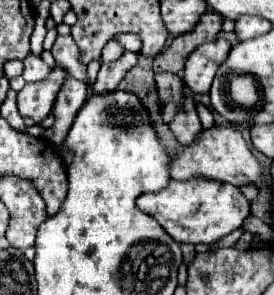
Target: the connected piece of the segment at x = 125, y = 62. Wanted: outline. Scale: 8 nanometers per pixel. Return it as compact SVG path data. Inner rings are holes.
M125 51L123 57L113 63L101 63L97 83L93 85L93 93L95 95L111 93L113 89L117 89L119 81L125 77L125 73L131 71L135 65L137 65L137 55L131 51Z

